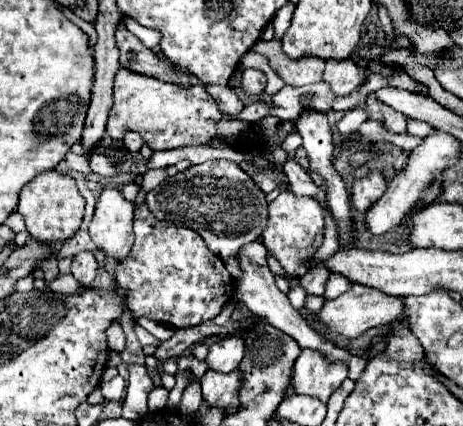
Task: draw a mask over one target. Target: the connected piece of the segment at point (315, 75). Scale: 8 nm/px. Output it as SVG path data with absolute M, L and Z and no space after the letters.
M258 40L252 48L254 52L268 58L272 70L290 86L306 86L314 82L322 82L324 74L324 62L318 58L302 58L302 60L288 60L286 54L282 54L280 40Z

